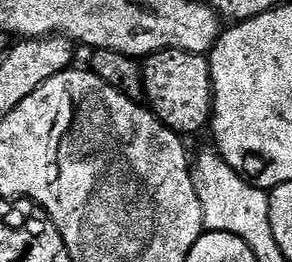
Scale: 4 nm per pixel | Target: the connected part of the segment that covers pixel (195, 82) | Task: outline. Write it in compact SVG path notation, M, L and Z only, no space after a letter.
M163 49L147 58L143 71L147 108L167 129L187 135L209 124L212 115L212 72L207 56L181 49Z

